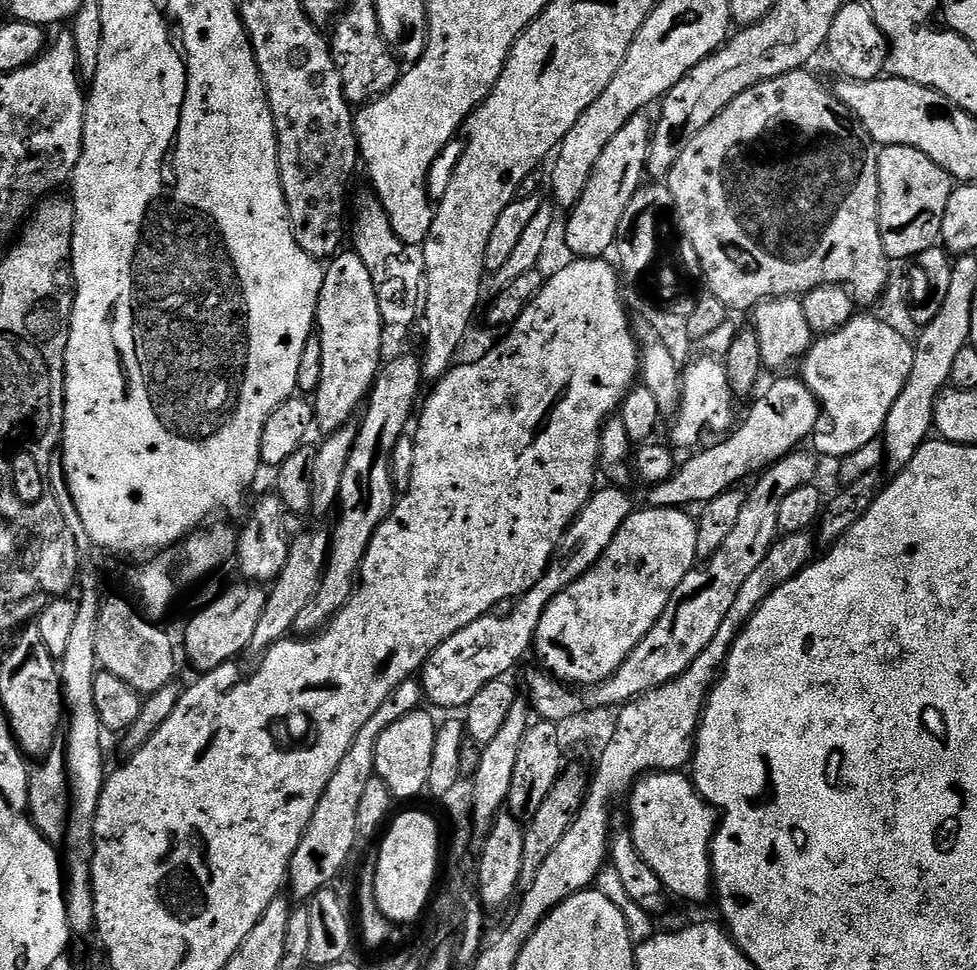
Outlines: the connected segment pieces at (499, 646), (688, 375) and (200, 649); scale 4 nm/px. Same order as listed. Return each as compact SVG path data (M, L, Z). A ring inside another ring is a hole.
M613 486L593 491L591 499L584 507L571 528L565 533L556 554L548 565L547 571L537 584L515 601L513 613L498 617L489 614L470 622L458 634L446 638L438 650L429 654L422 669L422 687L427 703L437 704L440 708L467 709L468 703L478 695L478 690L490 682L507 677L508 671L534 648L538 624L551 600L566 586L570 586L582 574L586 574L602 558L606 546L618 534L622 522L630 518L634 511L632 500L625 489Z
M702 357L688 366L686 364L681 375L680 408L672 426L672 440L680 448L696 445L704 430L727 433L733 427L736 399L726 367L717 357Z
M239 582L233 588L225 587L216 599L203 605L184 632L184 652L197 668L197 673L213 672L224 664L231 664L239 652L248 652L258 618L266 610L269 593L259 583Z

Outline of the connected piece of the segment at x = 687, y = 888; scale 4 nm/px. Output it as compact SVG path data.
M683 771L653 772L636 781L630 794L632 826L630 833L638 854L661 880L663 887L684 900L704 900L714 888L712 840L718 831L718 812L700 797L695 784Z

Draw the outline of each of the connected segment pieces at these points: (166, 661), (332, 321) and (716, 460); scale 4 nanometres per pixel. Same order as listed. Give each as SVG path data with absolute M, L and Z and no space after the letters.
M105 597L101 601L94 630L96 663L114 678L122 678L134 691L141 694L160 692L173 683L176 672L176 652L172 640L149 617L141 614L122 598Z
M341 251L327 265L324 285L320 291L318 306L316 307L316 328L322 346L322 376L321 384L317 386L314 393L315 427L321 428L321 433L331 434L349 423L356 411L356 415L361 411L362 405L368 399L368 393L372 390L372 385L376 383L376 378L380 375L382 361L385 359L385 325L382 314L379 312L374 278L356 251Z
M800 378L776 380L762 392L751 401L752 409L749 410L744 425L724 438L729 440L690 457L685 464L683 461L669 480L651 485L647 489L647 507L687 509L688 504L706 505L723 492L733 491L739 485L736 484L739 480L752 475L755 477L777 460L791 455L803 445L800 443L804 439L807 441L817 431L816 423L822 420L821 405Z

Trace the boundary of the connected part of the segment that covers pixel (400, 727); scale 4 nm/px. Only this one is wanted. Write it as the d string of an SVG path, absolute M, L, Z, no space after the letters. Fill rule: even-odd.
M417 710L398 718L394 726L386 726L380 737L376 739L374 762L375 775L391 790L397 801L412 800L428 787L430 778L430 762L434 758L434 742L438 720L425 710Z

